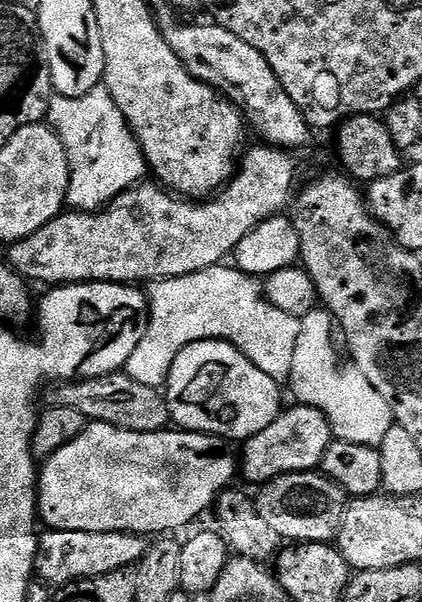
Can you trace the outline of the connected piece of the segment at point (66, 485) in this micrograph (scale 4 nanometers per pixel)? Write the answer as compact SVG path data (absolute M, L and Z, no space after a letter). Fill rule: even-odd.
M89 422L82 434L74 437L58 453L48 456L43 460L38 471L38 515L45 528L54 531L77 531L78 533L114 533L125 531L131 535L143 535L145 537L163 536L165 533L176 533L179 527L192 523L204 510L215 504L216 496L222 491L227 491L233 486L232 478L238 475L238 459L235 454L228 452L229 444L222 438L214 435L206 435L202 432L190 432L181 429L165 429L154 433L134 433L126 429L118 429L114 425Z

